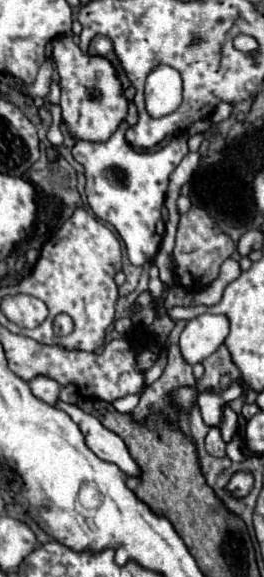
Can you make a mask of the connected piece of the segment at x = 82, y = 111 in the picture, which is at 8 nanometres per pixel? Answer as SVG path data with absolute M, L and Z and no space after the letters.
M71 33L53 39L51 59L59 71L61 85L61 109L63 121L69 127L73 139L109 139L119 127L119 123L127 117L127 99L123 97L123 87L115 77L113 65L103 57L91 57L81 53L81 49L73 43Z

